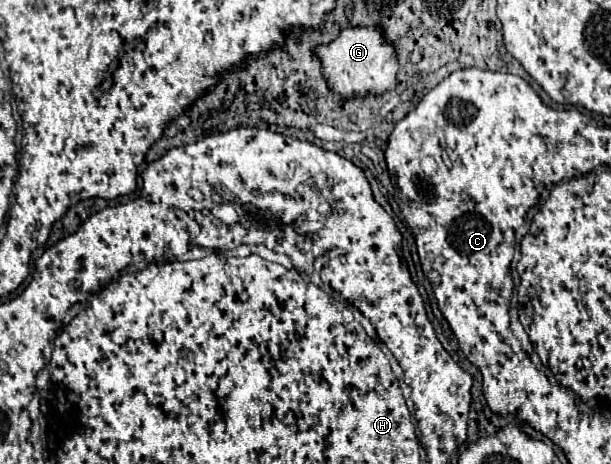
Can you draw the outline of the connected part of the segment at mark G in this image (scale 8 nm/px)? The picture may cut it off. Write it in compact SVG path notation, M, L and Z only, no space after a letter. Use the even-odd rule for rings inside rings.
M345 28L339 38L327 46L319 46L317 56L323 64L323 76L327 78L331 90L343 98L383 94L395 88L397 60L395 48L389 46L377 28Z

